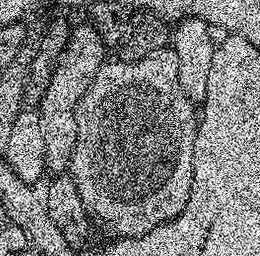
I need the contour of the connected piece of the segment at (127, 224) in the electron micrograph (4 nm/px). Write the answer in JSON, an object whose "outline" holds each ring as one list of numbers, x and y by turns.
{"outline":[[161,50,124,60,117,64,104,63,82,98,76,112,78,142,74,146,70,169,82,206,88,211,88,219,97,229,105,228,112,238,146,234,154,230,154,226,162,226,186,210,192,189,194,138,198,127,197,109,182,86,178,86,178,58,173,52]]}

